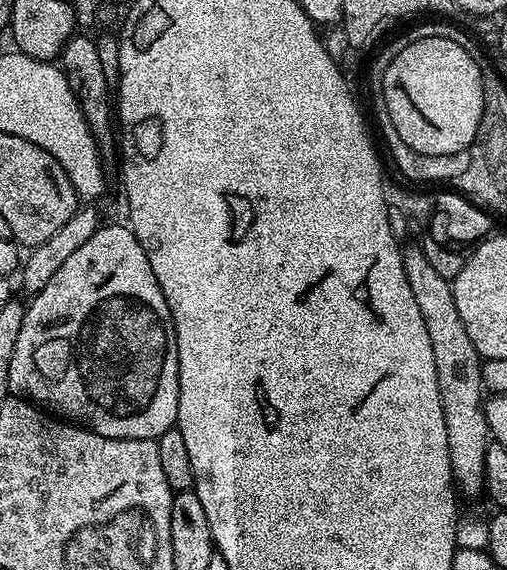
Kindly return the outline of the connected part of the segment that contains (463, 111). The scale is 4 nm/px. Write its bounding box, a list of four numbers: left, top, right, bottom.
[384,38,484,157]

